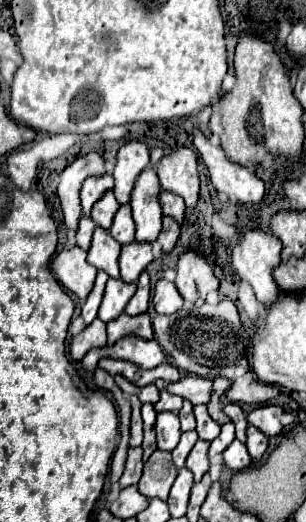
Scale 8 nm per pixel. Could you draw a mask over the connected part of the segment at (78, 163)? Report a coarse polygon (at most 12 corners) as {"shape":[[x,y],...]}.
{"shape":[[93,152],[69,164],[57,186],[67,230],[81,218],[79,192],[89,176],[103,176]]}

